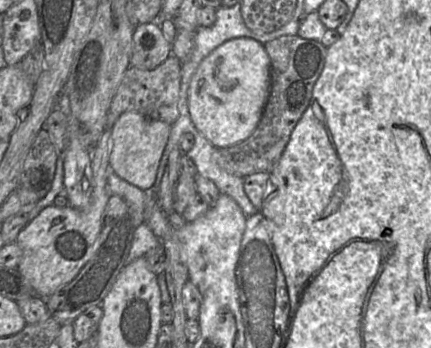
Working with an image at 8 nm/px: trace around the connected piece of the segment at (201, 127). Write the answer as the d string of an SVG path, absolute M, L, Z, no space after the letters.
M230 39L207 55L191 77L188 109L195 127L214 147L228 147L247 139L257 127L270 95L271 62L257 40Z

